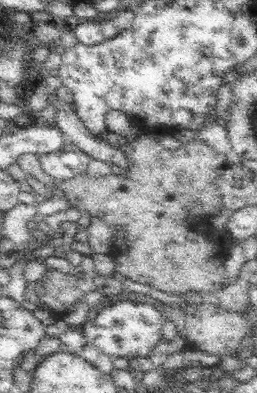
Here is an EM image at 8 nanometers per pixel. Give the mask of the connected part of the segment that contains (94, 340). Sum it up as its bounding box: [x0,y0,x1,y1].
[83,300,163,357]

